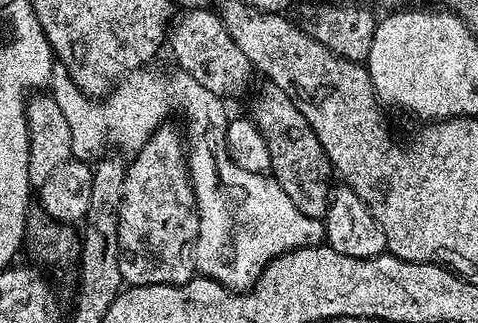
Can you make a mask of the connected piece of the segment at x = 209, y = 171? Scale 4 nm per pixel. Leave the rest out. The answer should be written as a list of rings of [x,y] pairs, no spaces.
[[[153,68],[128,71],[120,79],[121,102],[94,100],[73,83],[68,69],[54,69],[51,93],[67,120],[67,128],[71,128],[72,157],[96,160],[106,153],[105,145],[114,146],[117,152],[139,151],[168,119],[165,117],[169,110],[181,106],[189,121],[187,161],[199,216],[197,243],[193,245],[193,265],[198,275],[214,278],[228,290],[249,292],[271,260],[301,246],[322,245],[325,236],[322,219],[299,212],[291,196],[268,173],[247,172],[230,160],[225,149],[230,115],[225,114],[222,95],[203,88],[199,80],[180,68],[174,69],[174,74],[149,69]]]

